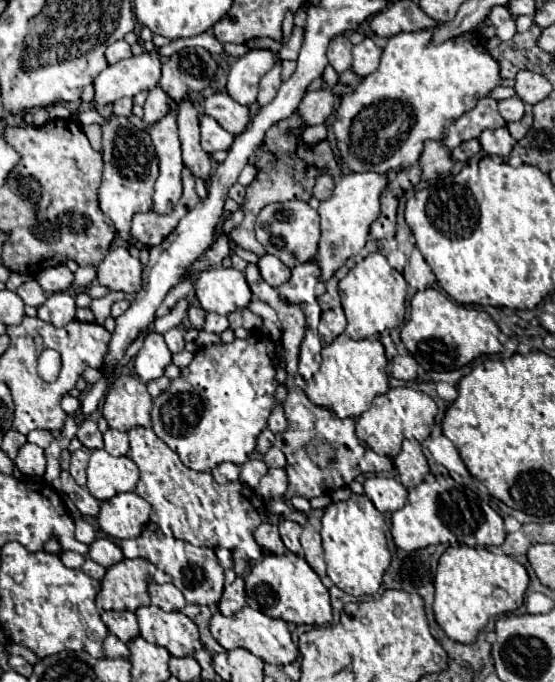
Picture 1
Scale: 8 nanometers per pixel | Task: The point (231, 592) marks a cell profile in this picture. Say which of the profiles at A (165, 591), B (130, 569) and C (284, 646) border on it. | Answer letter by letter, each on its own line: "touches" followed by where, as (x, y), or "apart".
A: apart
B: apart
C: touches (229, 615)

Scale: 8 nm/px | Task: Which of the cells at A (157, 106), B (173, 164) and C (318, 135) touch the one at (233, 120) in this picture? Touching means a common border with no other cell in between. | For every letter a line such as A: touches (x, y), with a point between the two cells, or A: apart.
A: apart
B: apart
C: apart

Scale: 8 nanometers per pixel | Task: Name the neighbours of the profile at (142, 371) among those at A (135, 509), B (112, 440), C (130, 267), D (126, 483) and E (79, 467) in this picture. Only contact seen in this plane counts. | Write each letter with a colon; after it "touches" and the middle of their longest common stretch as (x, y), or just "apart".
A: apart
B: apart
C: apart
D: apart
E: apart

